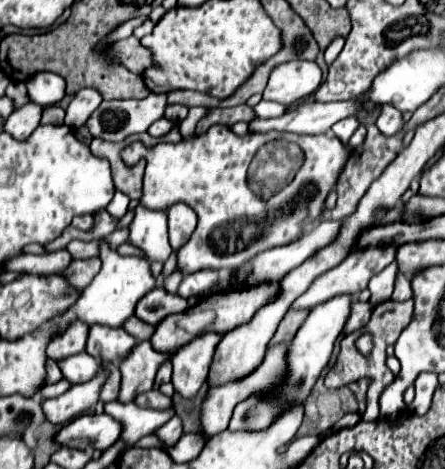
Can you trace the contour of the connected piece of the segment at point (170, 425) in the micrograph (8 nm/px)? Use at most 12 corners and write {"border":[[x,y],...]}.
{"border":[[173,415],[155,433],[165,447],[173,447],[181,435],[181,419]]}

